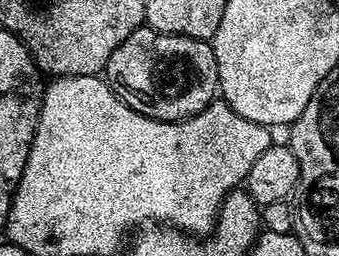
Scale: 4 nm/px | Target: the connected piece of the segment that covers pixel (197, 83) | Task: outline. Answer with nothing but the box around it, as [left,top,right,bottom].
[102,25,218,123]

